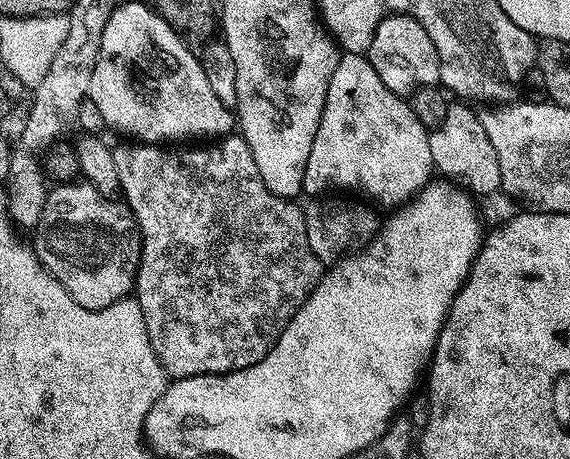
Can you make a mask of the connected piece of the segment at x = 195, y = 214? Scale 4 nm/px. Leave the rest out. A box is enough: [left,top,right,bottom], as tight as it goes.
[111,136,325,379]

